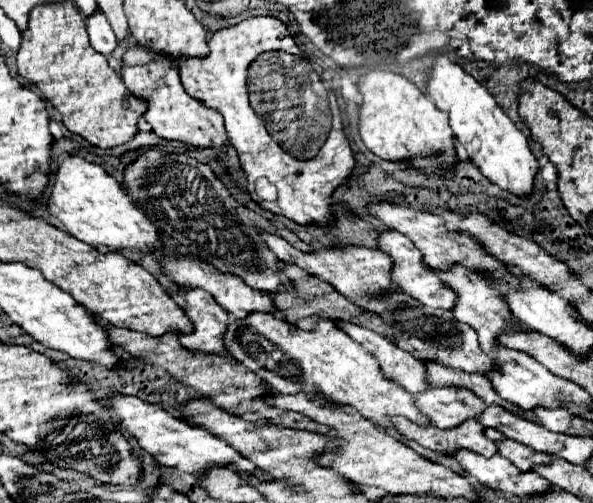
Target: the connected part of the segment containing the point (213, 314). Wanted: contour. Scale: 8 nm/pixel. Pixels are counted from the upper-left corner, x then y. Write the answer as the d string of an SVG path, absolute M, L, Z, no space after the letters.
M187 288L185 302L185 314L191 318L195 330L193 334L179 334L179 342L191 352L227 354L225 332L229 328L229 312L201 288Z

